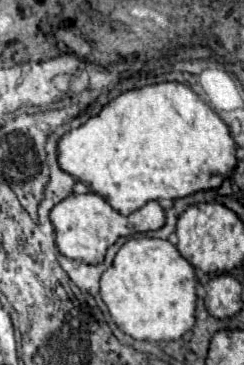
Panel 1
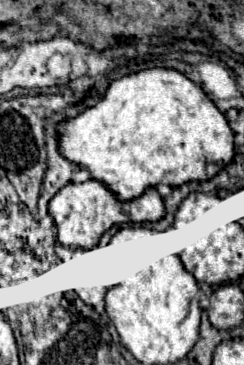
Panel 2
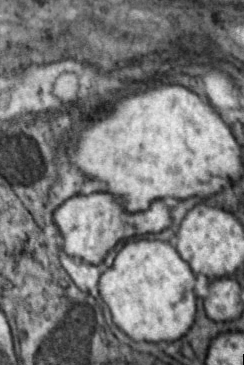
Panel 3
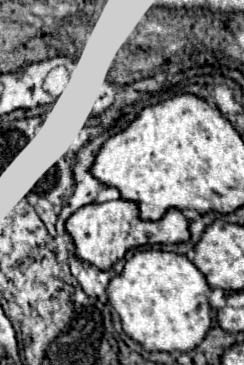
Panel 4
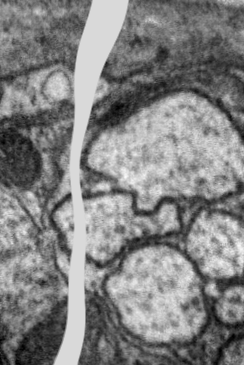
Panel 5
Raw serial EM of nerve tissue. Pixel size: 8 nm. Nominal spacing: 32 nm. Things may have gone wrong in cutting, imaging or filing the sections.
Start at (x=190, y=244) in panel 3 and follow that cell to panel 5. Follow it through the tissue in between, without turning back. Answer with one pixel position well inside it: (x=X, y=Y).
(x=221, y=247)

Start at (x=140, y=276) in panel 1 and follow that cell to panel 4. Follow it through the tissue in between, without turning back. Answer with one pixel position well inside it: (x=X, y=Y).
(x=163, y=300)

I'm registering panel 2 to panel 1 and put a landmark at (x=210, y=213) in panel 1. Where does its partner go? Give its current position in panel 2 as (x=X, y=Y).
(x=206, y=203)

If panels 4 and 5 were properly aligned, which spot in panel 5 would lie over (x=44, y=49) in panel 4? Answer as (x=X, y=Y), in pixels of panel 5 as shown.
(x=43, y=52)

